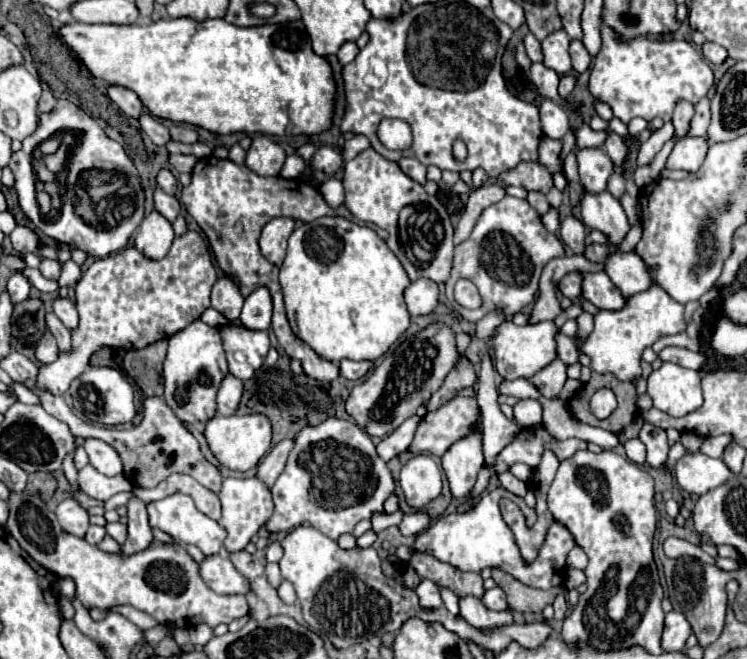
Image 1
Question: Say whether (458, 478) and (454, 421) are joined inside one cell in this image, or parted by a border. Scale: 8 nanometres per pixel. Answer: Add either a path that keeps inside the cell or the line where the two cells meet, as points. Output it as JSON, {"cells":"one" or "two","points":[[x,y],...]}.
{"cells":"two","points":[[442,458],[455,441],[462,439],[476,428]]}

